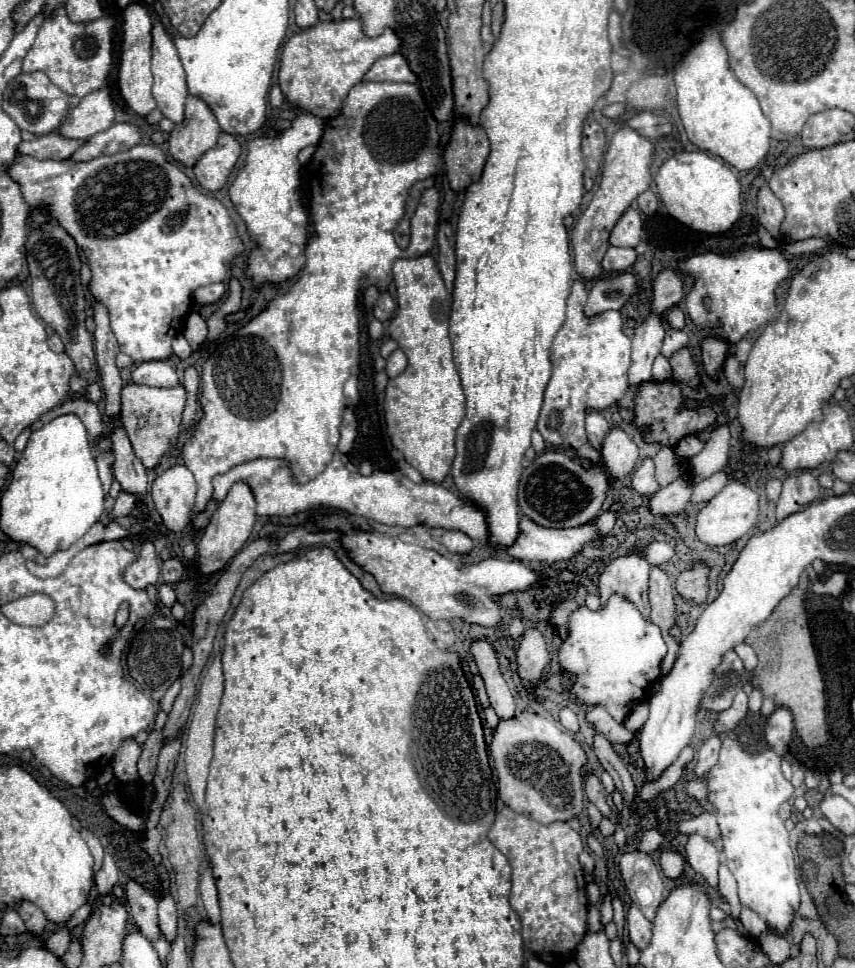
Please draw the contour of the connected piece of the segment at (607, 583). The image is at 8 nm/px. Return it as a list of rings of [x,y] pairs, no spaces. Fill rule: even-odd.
[[[639,549],[613,559],[599,577],[599,595],[601,605],[607,603],[611,593],[623,593],[629,601],[635,601],[637,609],[647,617],[649,599],[647,599],[647,581],[651,565],[643,555],[637,555]]]

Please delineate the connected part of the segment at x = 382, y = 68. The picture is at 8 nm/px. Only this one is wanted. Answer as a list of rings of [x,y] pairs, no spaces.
[[[401,53],[381,57],[375,61],[375,65],[369,69],[369,73],[363,77],[363,81],[407,81],[417,83],[417,75],[411,71],[407,57]]]

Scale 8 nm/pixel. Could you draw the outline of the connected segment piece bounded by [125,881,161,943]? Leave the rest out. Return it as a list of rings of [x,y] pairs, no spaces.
[[[129,881],[125,891],[127,891],[127,903],[129,903],[129,911],[131,911],[135,925],[151,943],[157,941],[157,937],[161,935],[161,929],[157,923],[157,901],[155,901],[155,897],[151,893],[147,893],[135,881]]]

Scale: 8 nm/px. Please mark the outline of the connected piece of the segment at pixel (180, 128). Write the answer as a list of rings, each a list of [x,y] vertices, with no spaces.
[[[187,95],[185,103],[185,121],[175,125],[169,135],[171,155],[187,167],[193,167],[195,161],[211,147],[215,147],[221,127],[211,111],[211,107],[195,97]]]

